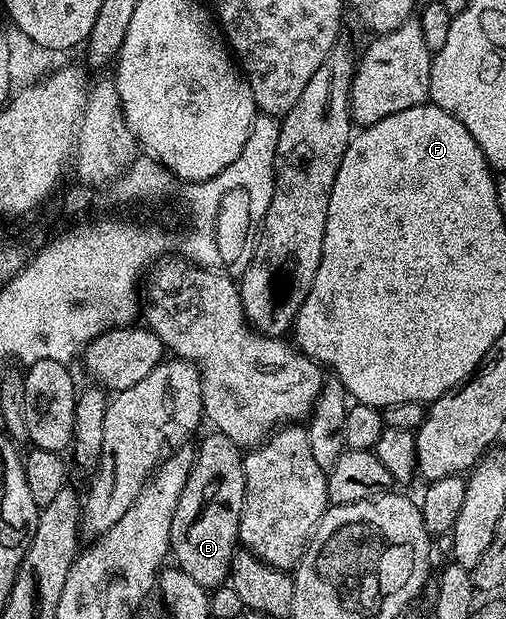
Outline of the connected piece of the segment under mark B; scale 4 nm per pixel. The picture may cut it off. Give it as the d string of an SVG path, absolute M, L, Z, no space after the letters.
M209 432L209 435L202 440L201 447L196 447L193 455L193 467L187 476L187 484L183 484L183 492L179 492L179 504L175 504L175 516L171 516L169 548L172 561L183 572L187 572L187 576L191 576L191 580L195 580L195 584L206 588L226 585L233 569L233 555L239 550L237 533L244 499L245 463L242 447L227 440L227 436Z

